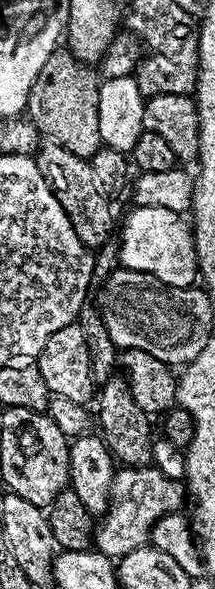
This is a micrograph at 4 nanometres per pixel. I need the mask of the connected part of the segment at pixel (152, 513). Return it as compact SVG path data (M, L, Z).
M156 466L120 467L111 481L108 507L93 534L96 551L112 560L136 551L148 543L156 522L167 514L178 513L184 500L187 500L184 483L165 476Z

